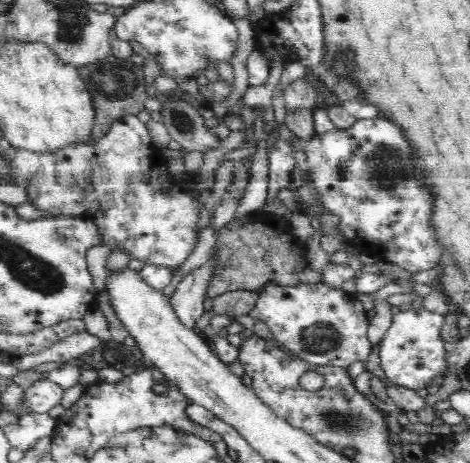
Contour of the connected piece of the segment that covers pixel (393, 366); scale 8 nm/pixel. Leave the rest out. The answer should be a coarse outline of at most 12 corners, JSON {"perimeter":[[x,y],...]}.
{"perimeter":[[393,315],[379,342],[381,369],[424,393],[449,370],[446,315]]}

